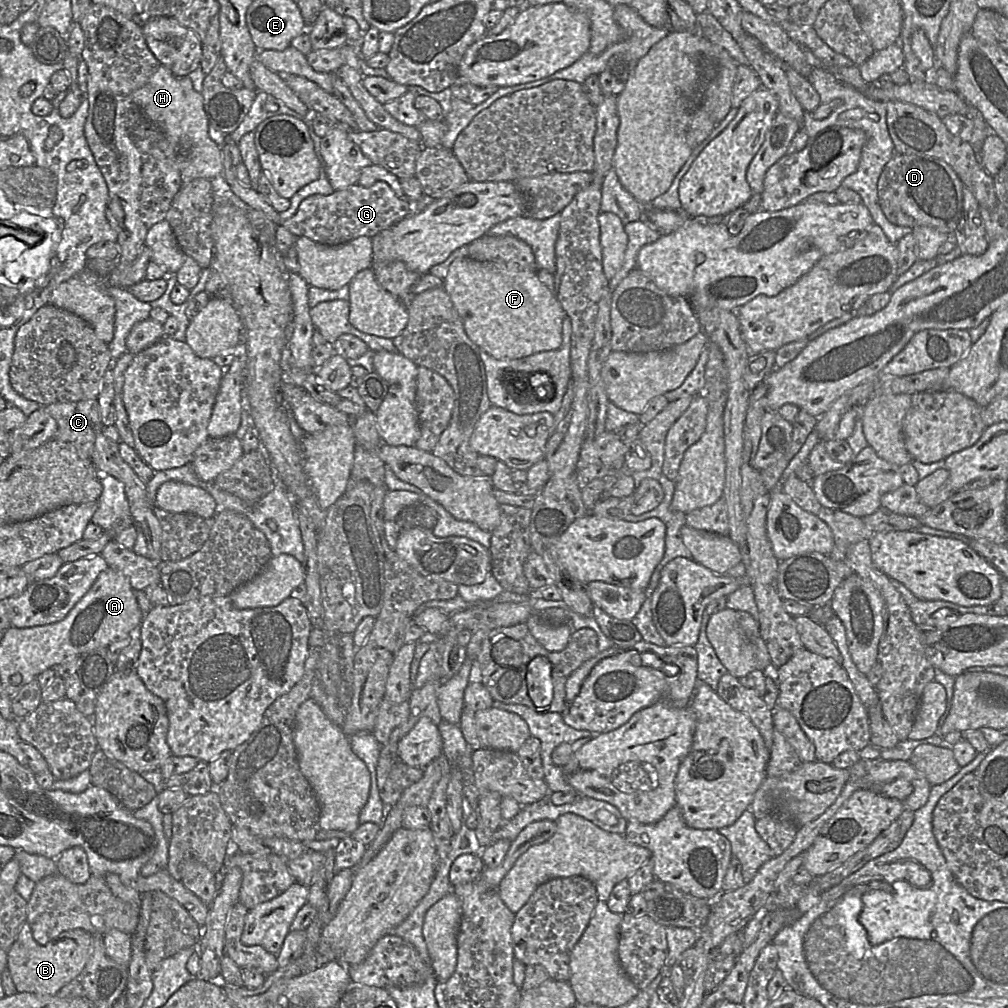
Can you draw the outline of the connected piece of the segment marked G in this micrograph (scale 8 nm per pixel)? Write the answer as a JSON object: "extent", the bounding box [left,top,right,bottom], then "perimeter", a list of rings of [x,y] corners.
{"extent":[283,182,411,246],"perimeter":[[[376,182],[371,187],[354,184],[330,195],[315,194],[304,199],[296,214],[284,221],[283,226],[297,237],[338,246],[361,236],[372,238],[410,214],[411,203],[397,197],[387,183]]]}

